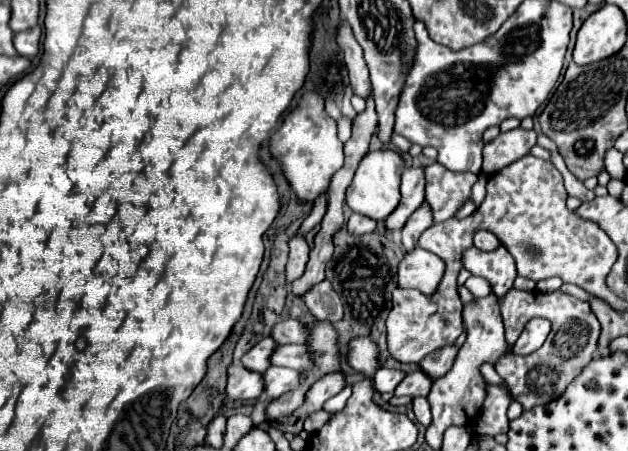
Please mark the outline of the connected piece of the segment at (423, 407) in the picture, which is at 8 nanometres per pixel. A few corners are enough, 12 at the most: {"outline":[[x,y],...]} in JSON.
{"outline":[[413,399],[413,413],[421,425],[429,427],[429,403]]}

